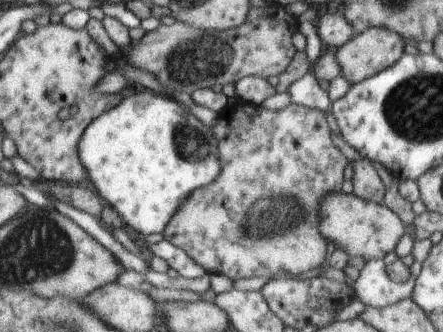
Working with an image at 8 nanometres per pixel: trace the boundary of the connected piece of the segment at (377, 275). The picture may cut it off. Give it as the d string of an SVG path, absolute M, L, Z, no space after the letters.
M373 259L366 262L360 276L353 284L356 296L365 305L372 307L388 307L402 300L411 298L415 279L418 278L422 263L415 260L410 270L410 279L404 283L396 283L387 275L384 260Z

